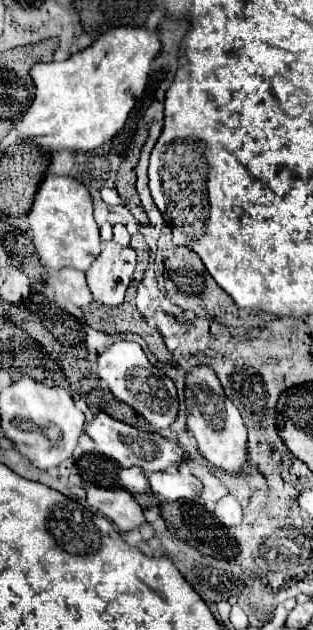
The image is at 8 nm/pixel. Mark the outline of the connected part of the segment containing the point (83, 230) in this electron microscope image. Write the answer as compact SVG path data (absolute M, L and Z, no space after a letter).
M46 175L34 195L34 203L27 215L27 222L32 229L34 247L44 267L72 267L78 271L86 271L102 251L98 225L92 217L90 193L82 183L78 183L72 177Z

